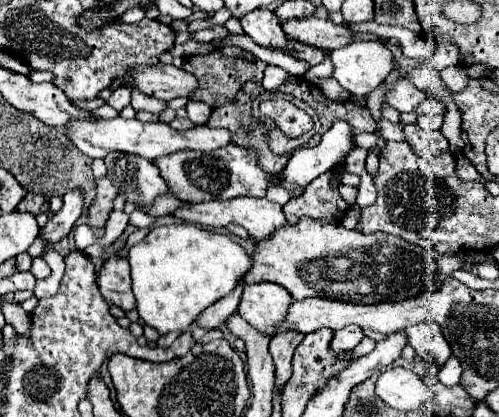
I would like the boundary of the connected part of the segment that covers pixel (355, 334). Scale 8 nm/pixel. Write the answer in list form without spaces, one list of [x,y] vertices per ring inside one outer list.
[[[354,325],[342,327],[342,329],[334,331],[334,337],[330,341],[330,349],[334,349],[336,353],[350,351],[350,349],[354,349],[362,341],[362,337],[364,337],[364,333],[362,333],[360,327],[354,327]]]

